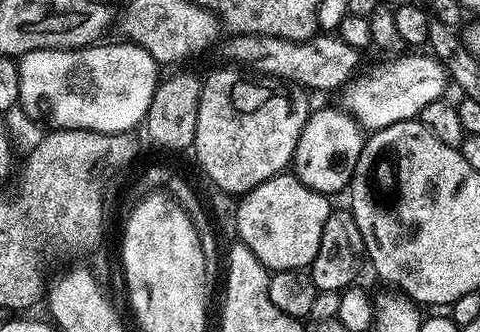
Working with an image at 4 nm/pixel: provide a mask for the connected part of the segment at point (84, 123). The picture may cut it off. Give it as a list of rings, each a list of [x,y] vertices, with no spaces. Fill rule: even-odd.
[[[103,43],[25,53],[18,61],[21,107],[36,118],[43,118],[48,108],[56,129],[131,132],[138,124],[140,127],[146,121],[149,102],[153,102],[155,88],[161,79],[160,65],[135,44]]]

